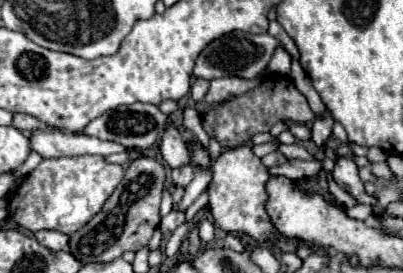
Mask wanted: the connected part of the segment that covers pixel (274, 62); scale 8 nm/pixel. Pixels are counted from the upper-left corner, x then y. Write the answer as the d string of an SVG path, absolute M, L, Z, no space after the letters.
M278 46L278 52L274 52L274 56L272 56L268 68L270 68L272 72L276 72L276 74L288 76L288 74L290 74L290 62L292 62L290 54L288 54L282 46Z

